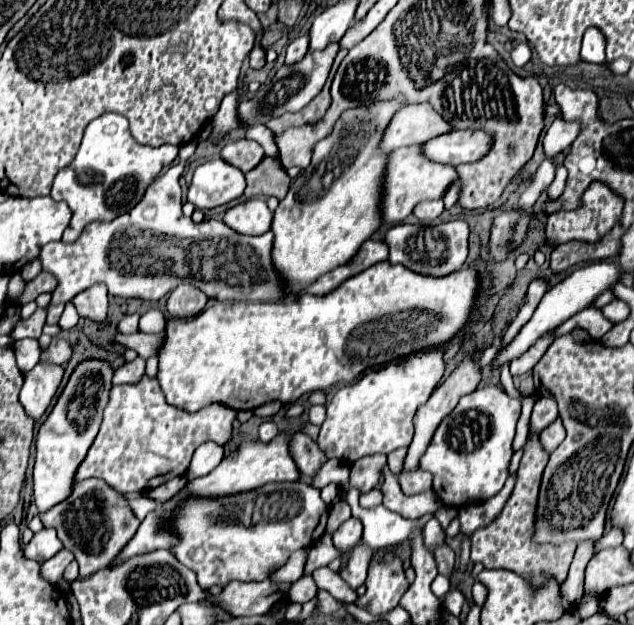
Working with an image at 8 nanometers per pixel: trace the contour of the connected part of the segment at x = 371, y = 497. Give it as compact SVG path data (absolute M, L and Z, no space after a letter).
M372 489L372 491L360 495L360 507L370 509L370 507L376 507L380 503L382 503L382 491L380 489Z

